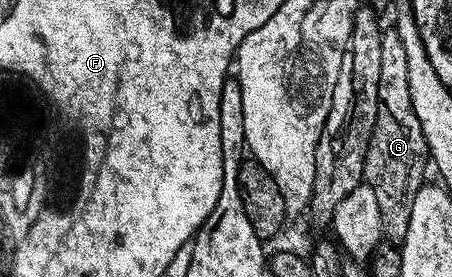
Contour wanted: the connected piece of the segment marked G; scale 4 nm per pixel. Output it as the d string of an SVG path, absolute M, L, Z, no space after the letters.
M386 30L380 38L378 113L364 162L364 180L372 194L376 194L380 222L386 220L382 234L384 237L390 232L385 238L387 241L391 236L405 238L402 232L408 231L413 198L427 179L426 164L428 168L424 130L420 130L420 118L416 118L416 110L412 110L412 90L408 90L408 53L404 51L404 42L400 42L397 30Z

